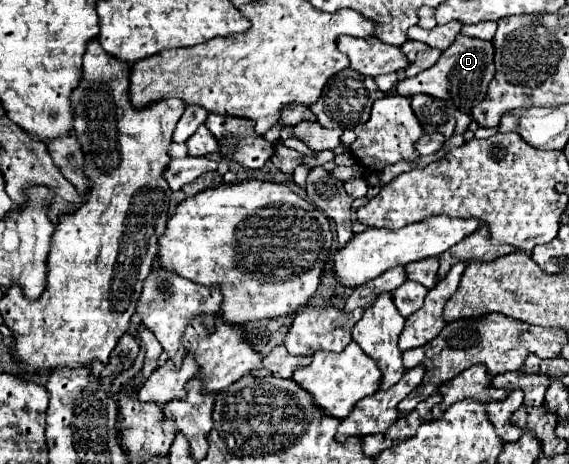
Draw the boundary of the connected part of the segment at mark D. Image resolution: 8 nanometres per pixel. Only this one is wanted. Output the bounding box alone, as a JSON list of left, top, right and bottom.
[395,35,495,113]

